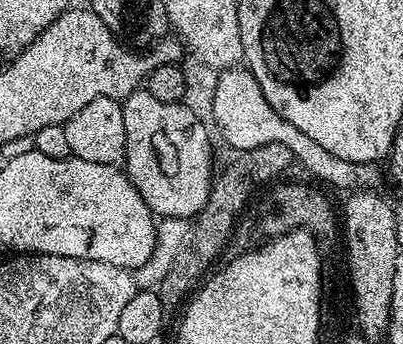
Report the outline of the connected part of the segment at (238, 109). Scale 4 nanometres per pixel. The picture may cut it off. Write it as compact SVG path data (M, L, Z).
M229 68L221 71L217 78L219 80L212 96L212 118L223 140L234 148L233 151L243 152L274 142L285 144L290 148L293 159L299 165L301 163L308 173L336 188L344 189L344 192L380 188L384 174L377 163L342 160L327 152L322 144L315 143L304 132L299 132L269 104L250 70Z

